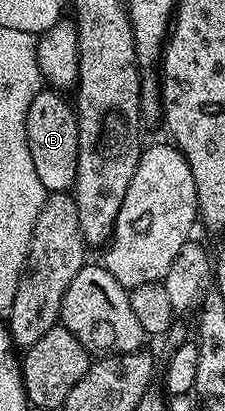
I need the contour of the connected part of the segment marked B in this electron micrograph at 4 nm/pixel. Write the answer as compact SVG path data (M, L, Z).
M50 87L39 90L29 103L25 119L25 135L29 143L29 155L33 155L33 167L37 167L37 179L48 193L66 193L74 190L77 175L77 147L79 146L79 124L75 118L72 102L62 92Z

